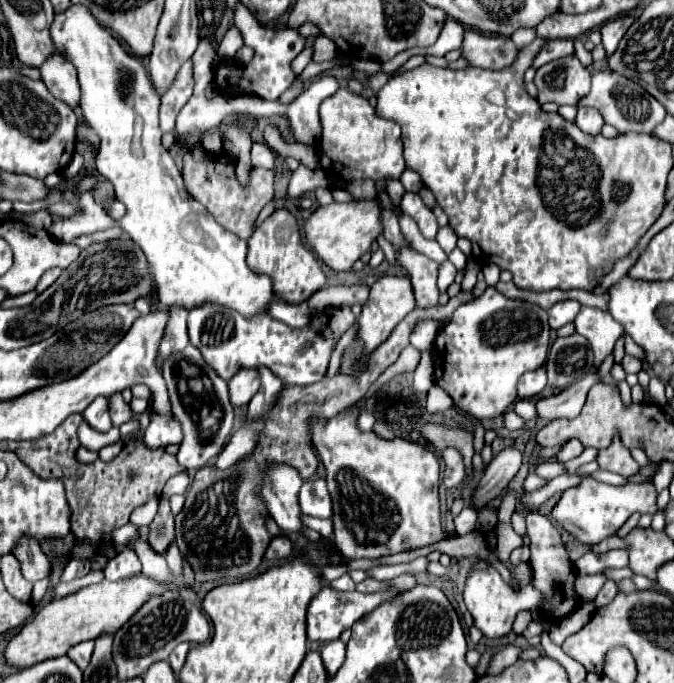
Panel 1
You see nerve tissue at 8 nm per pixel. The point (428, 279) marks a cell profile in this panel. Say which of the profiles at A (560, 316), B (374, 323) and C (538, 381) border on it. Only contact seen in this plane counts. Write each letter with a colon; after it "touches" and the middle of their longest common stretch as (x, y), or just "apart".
A: apart
B: touches (412, 289)
C: apart

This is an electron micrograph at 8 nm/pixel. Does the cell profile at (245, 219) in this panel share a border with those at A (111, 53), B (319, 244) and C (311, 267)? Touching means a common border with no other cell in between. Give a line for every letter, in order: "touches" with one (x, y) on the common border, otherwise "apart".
A: touches (207, 210)
B: apart
C: touches (252, 233)

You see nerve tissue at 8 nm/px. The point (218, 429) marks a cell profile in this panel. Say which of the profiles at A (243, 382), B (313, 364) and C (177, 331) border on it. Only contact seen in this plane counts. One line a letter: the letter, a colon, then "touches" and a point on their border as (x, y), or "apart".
A: touches (229, 397)
B: touches (207, 363)
C: touches (175, 352)

